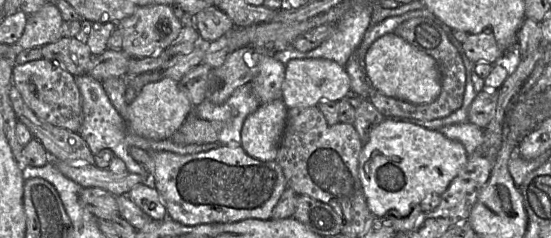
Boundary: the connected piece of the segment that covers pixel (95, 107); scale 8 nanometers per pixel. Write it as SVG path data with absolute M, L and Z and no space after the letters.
M85 74L75 76L75 82L81 94L83 109L83 120L78 133L86 141L94 156L103 149L110 149L116 157L124 161L130 173L146 175L145 170L130 155L130 148L132 147L137 147L147 152L168 151L176 154L194 154L206 152L220 146L216 144L179 145L170 139L155 141L140 137L128 129L125 120L117 112L99 81Z

